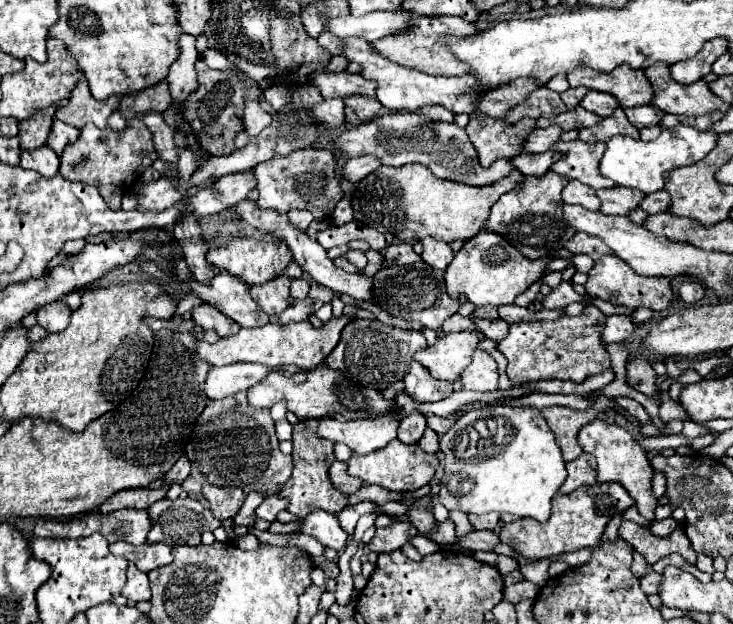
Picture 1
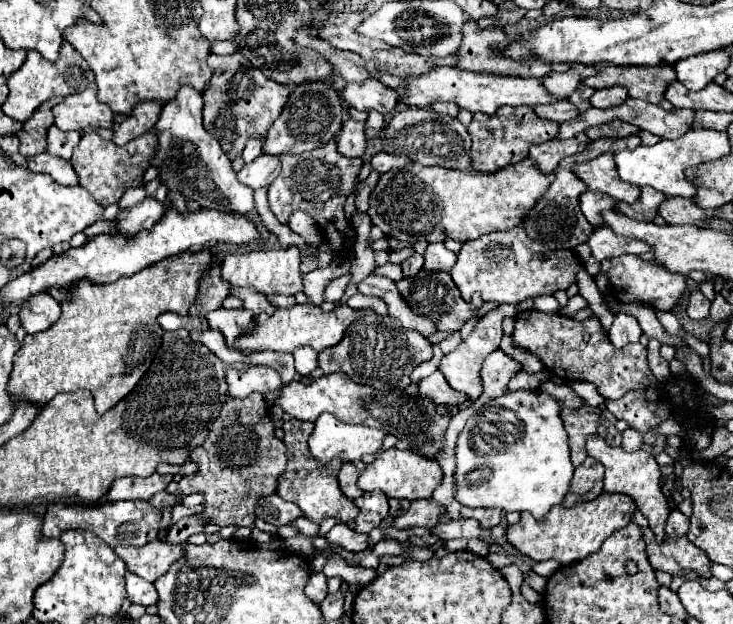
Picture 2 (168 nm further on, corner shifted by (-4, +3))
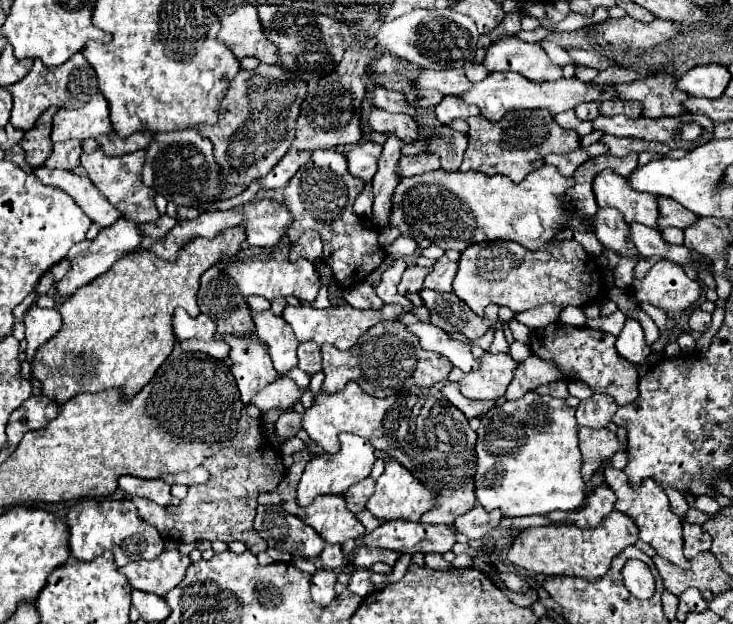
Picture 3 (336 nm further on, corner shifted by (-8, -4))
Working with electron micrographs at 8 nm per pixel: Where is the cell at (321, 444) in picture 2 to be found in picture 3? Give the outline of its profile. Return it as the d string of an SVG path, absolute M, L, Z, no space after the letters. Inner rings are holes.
M341 434L339 442L341 442L341 450L337 454L315 456L305 466L305 472L297 486L297 504L299 506L311 504L311 500L315 500L321 494L341 494L343 496L349 490L349 486L353 486L355 482L361 482L363 478L369 476L371 466L375 464L375 454L373 454L375 448L367 440L363 440L355 434Z

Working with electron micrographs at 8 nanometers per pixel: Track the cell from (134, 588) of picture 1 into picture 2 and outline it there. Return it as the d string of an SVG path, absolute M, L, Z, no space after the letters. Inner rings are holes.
M127 573L125 579L127 579L127 599L131 603L141 603L145 607L157 603L157 591L155 591L153 583L143 581L135 573Z

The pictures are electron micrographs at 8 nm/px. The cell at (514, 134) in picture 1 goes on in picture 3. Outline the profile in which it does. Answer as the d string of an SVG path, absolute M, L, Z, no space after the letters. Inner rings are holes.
M515 110L507 112L503 120L491 122L483 116L467 118L469 124L469 146L465 150L465 158L461 170L475 170L483 174L503 174L513 182L521 182L527 174L545 164L547 154L567 154L579 148L579 134L559 128L555 118L547 110Z

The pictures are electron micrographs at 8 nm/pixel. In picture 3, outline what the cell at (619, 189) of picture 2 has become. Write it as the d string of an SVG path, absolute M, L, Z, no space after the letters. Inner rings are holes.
M603 170L593 182L593 192L599 208L607 206L617 208L629 224L639 222L657 228L657 218L659 218L657 196L633 190L627 178L611 170Z

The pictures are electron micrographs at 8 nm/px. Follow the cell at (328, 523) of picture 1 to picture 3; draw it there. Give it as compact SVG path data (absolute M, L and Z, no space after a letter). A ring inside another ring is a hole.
M349 540L347 544L343 544L343 550L353 554L353 560L355 560L357 568L371 568L377 562L385 562L385 564L393 566L399 560L399 556L401 556L399 552L393 552L393 550L355 546L355 540Z

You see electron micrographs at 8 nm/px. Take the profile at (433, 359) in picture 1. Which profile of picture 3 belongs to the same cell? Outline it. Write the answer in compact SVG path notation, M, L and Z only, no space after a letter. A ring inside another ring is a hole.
M489 354L481 358L481 368L465 374L461 384L461 394L469 400L497 400L505 396L507 384L513 380L513 372L519 366L509 354Z

